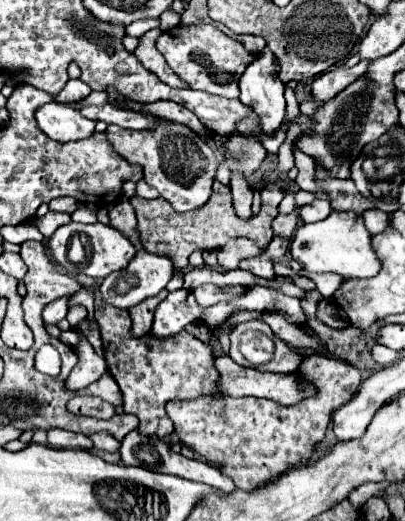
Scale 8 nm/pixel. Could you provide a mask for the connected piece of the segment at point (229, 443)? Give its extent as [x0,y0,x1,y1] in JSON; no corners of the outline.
[166,355,362,491]

